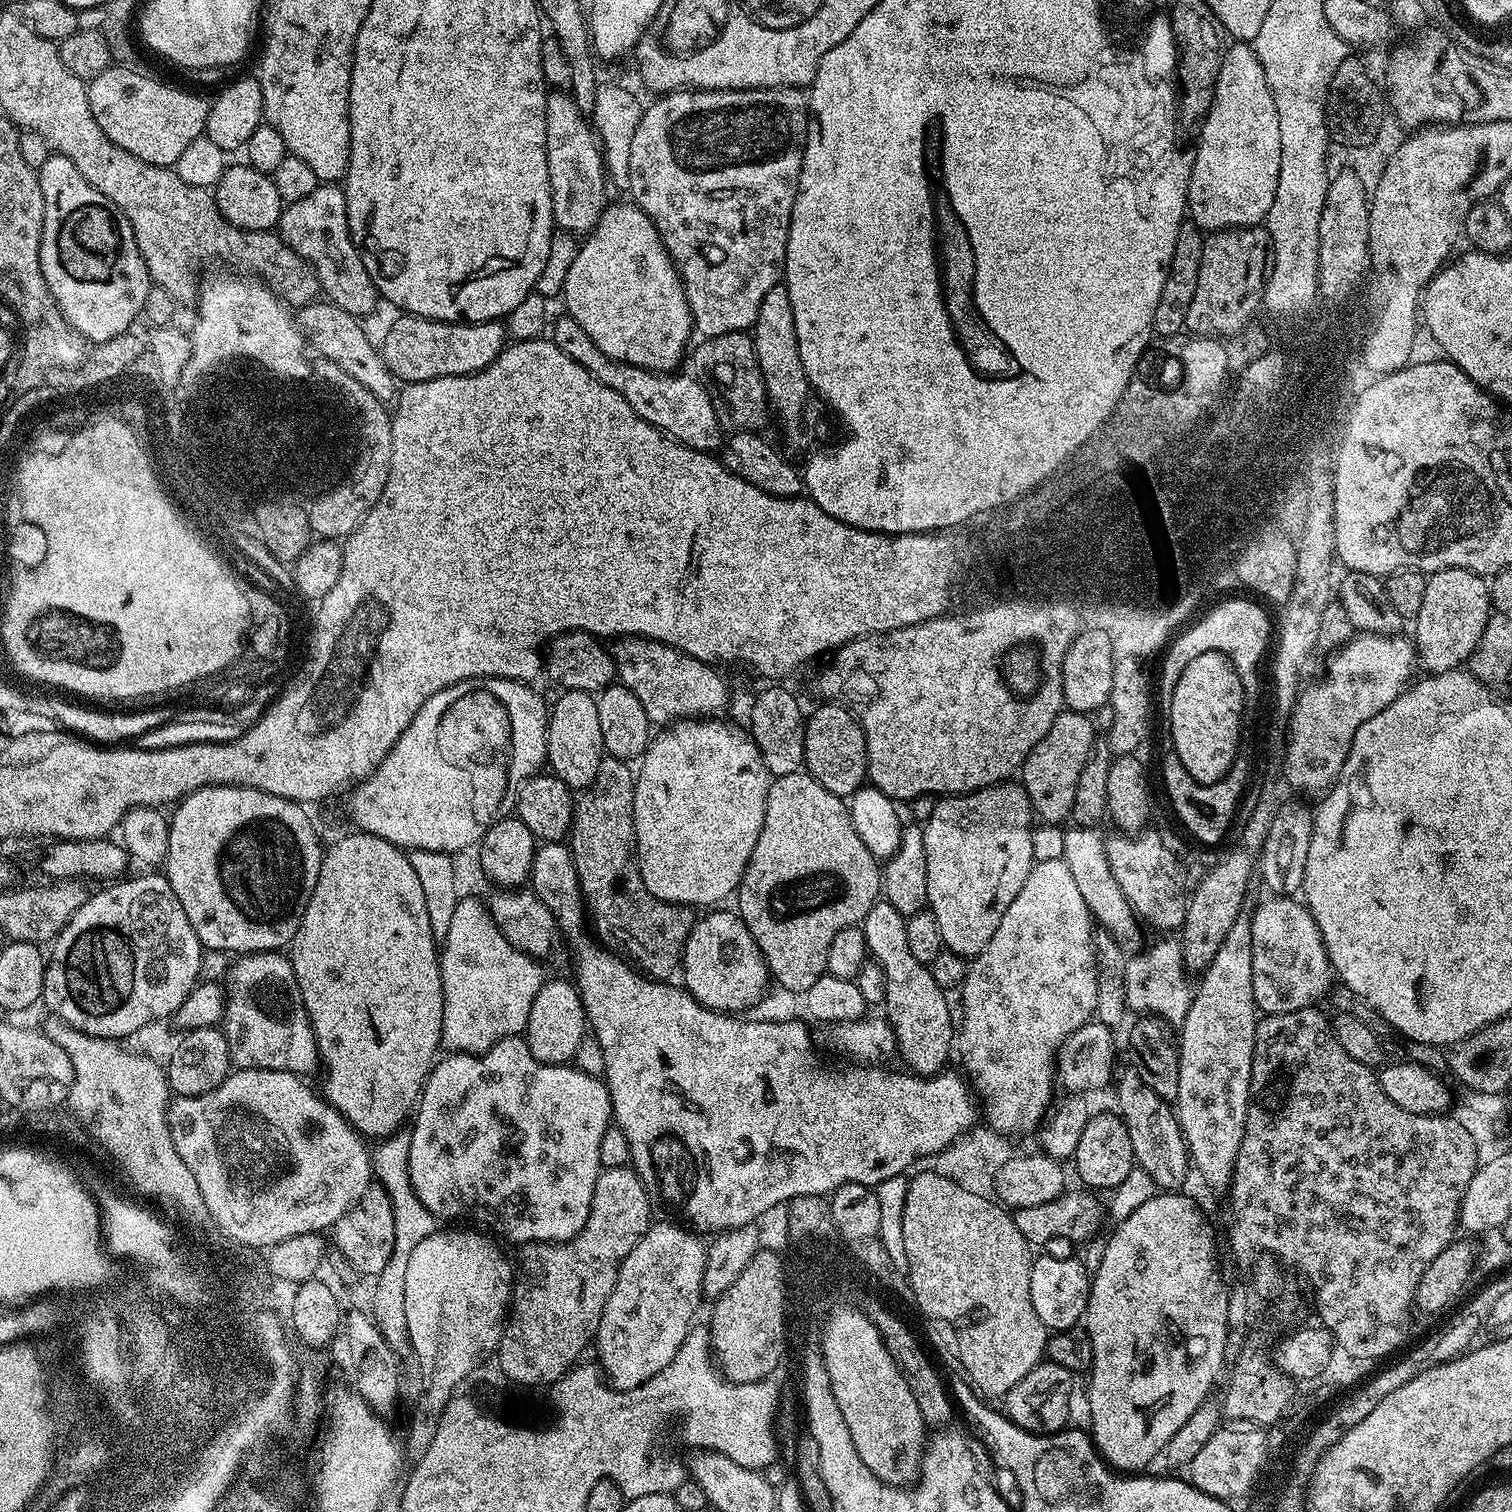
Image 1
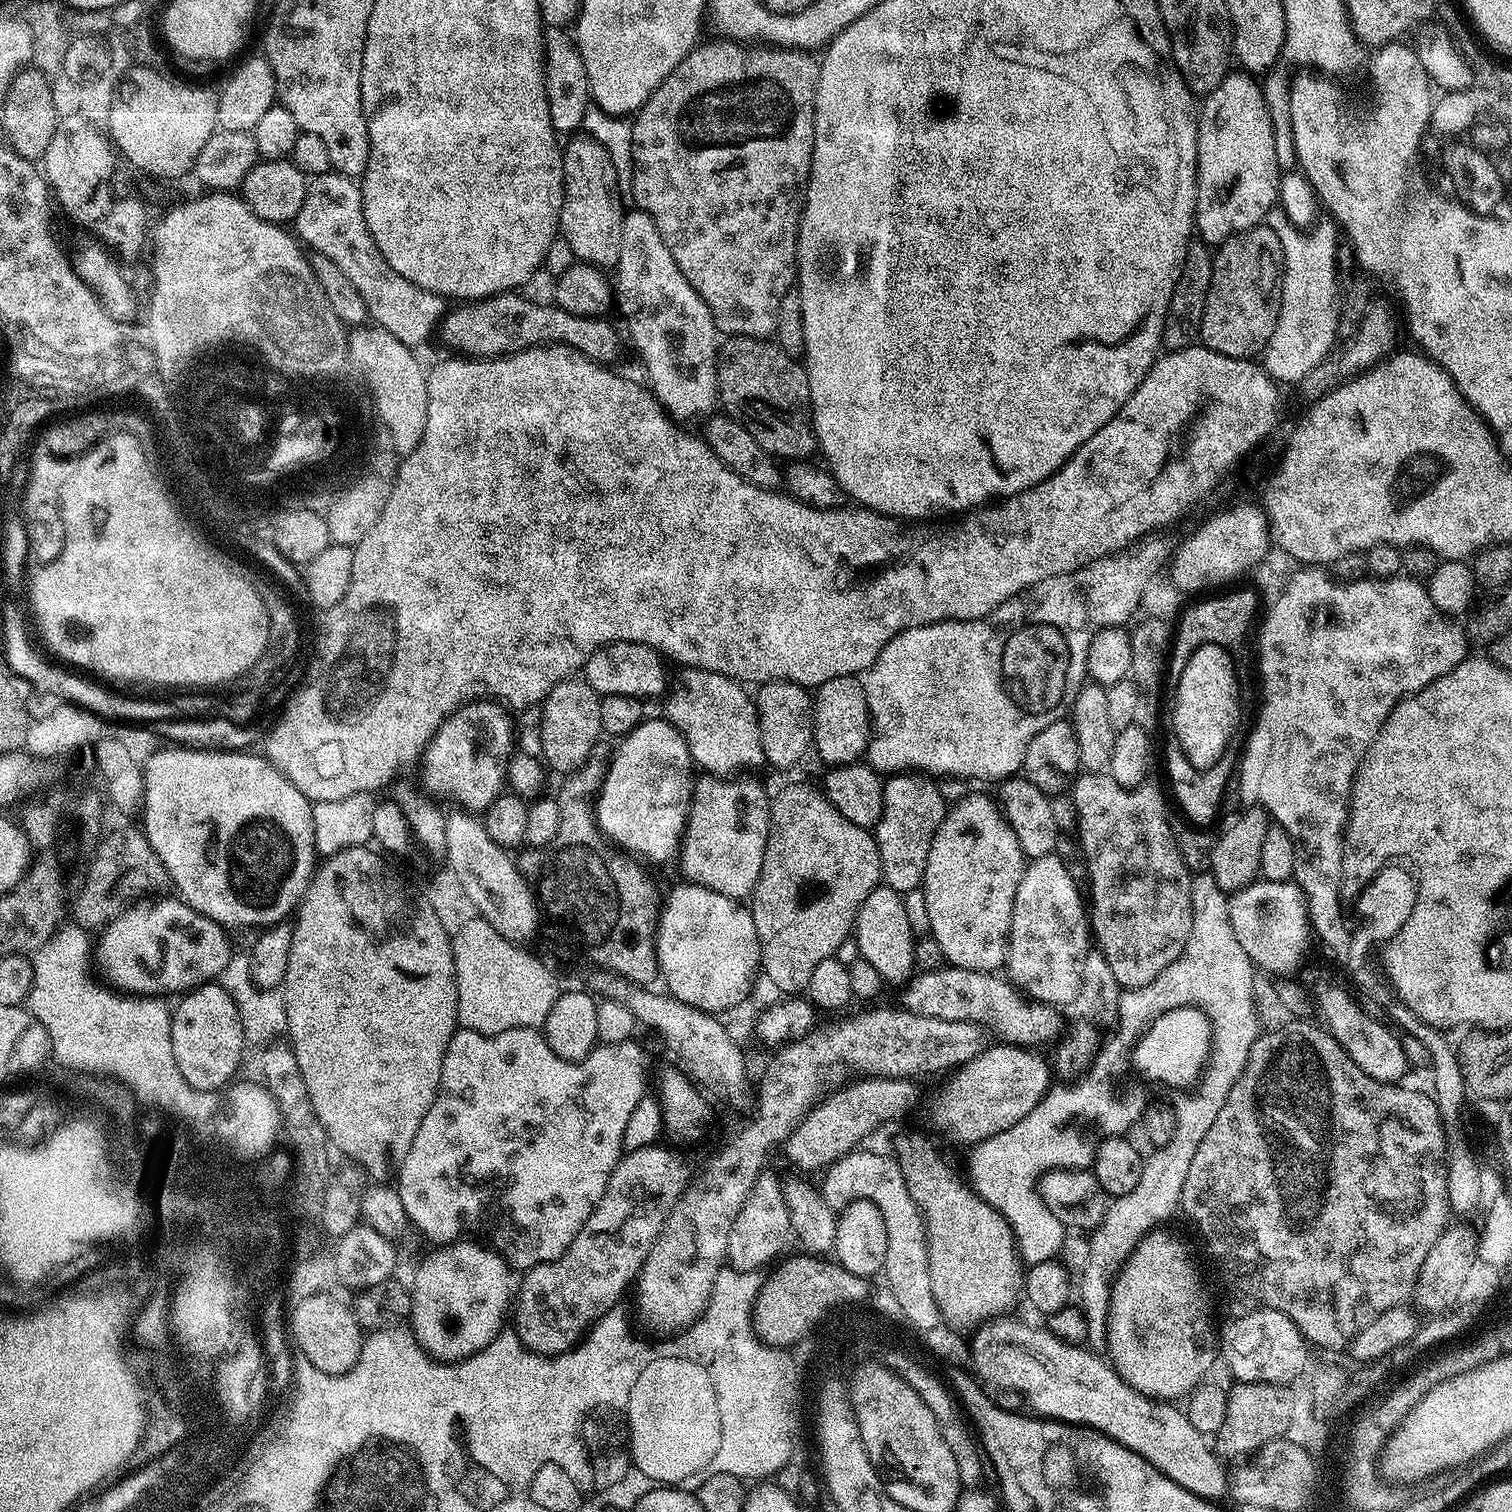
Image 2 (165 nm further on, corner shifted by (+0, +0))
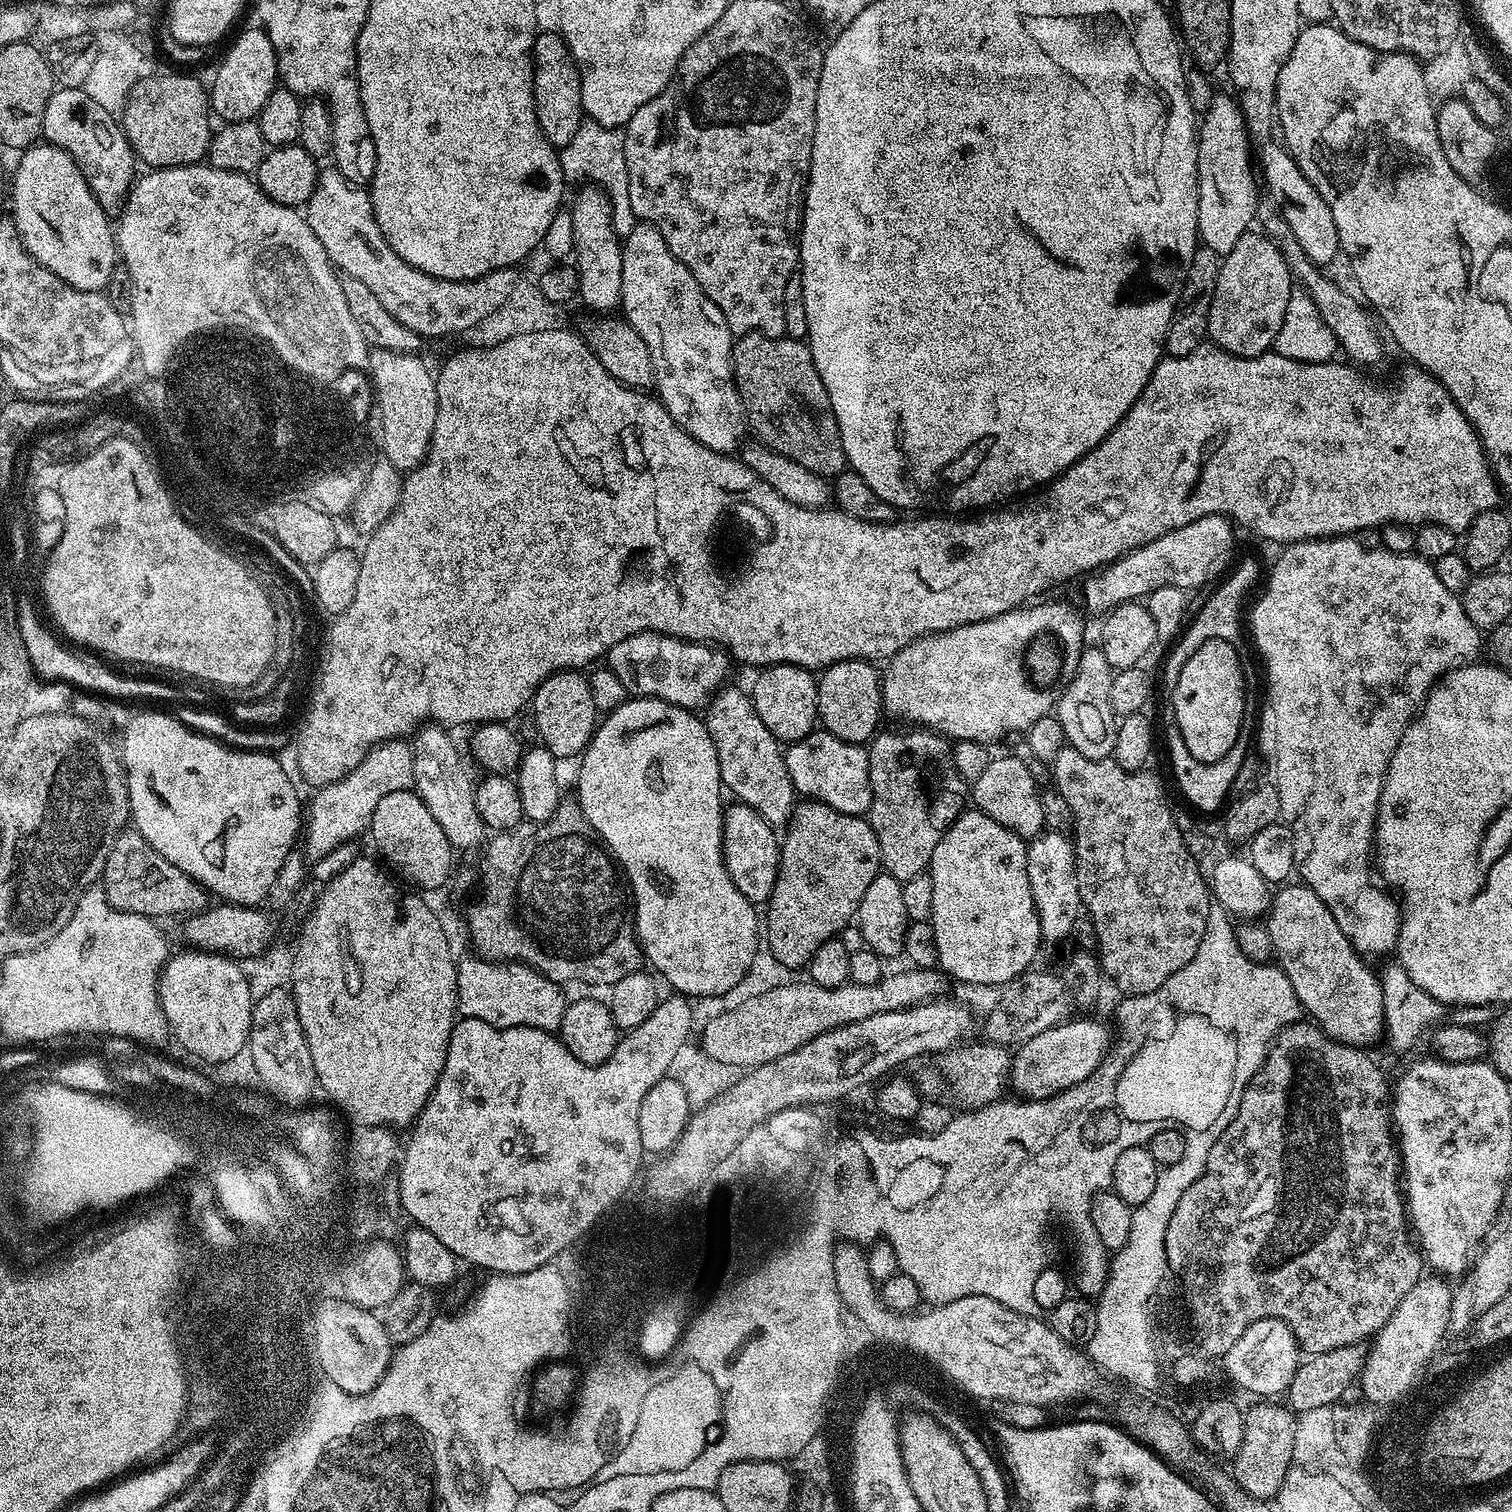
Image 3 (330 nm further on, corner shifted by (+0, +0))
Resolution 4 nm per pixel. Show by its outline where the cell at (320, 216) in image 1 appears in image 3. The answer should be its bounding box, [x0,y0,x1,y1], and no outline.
[306,166,518,338]

